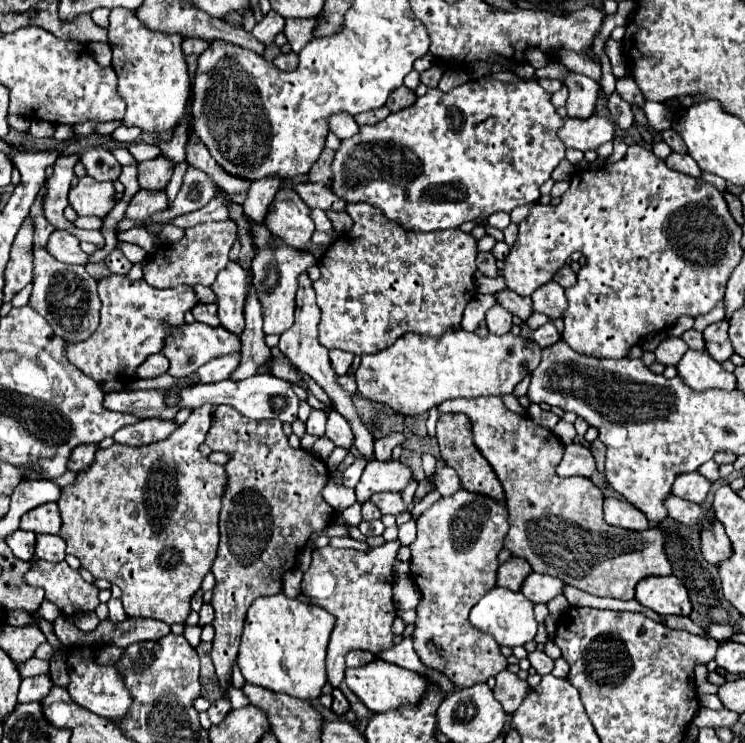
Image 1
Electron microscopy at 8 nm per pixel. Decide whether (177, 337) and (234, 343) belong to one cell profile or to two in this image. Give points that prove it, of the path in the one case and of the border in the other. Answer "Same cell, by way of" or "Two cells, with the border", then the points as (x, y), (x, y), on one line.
Same cell, by way of (207, 350)

